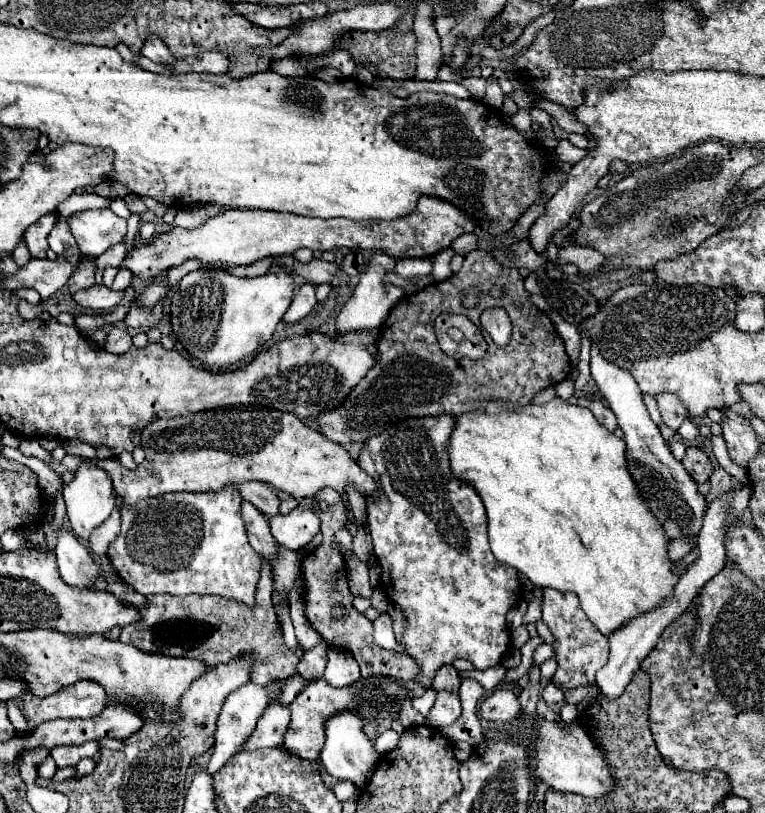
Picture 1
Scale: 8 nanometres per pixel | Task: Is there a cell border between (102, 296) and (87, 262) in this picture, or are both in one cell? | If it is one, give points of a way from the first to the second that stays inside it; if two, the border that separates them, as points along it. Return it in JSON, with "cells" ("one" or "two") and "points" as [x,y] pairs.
{"cells":"two","points":[[69,295],[80,292],[84,289],[89,289],[90,287],[92,287],[92,285],[95,285],[97,282]]}

